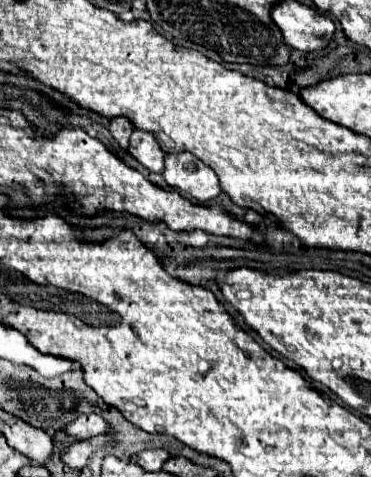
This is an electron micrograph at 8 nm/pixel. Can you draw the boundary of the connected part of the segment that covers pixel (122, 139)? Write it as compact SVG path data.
M113 118L109 124L109 130L111 130L111 136L115 138L115 142L121 146L121 150L127 150L129 136L133 132L131 122L127 122L127 118Z

